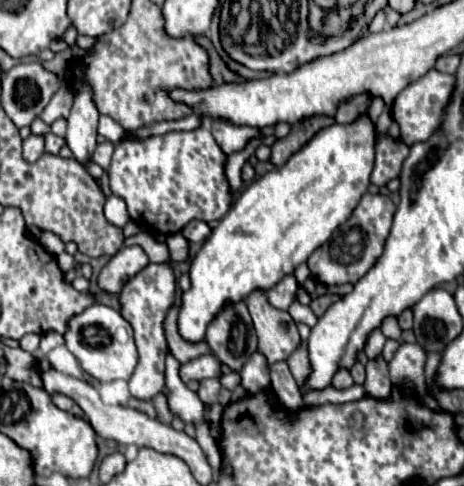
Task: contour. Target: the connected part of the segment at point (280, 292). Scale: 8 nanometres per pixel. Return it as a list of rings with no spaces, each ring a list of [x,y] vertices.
[[[286,275],[278,285],[274,285],[266,297],[268,303],[276,309],[288,309],[292,301],[296,301],[296,291],[298,291],[298,281],[294,275]]]

